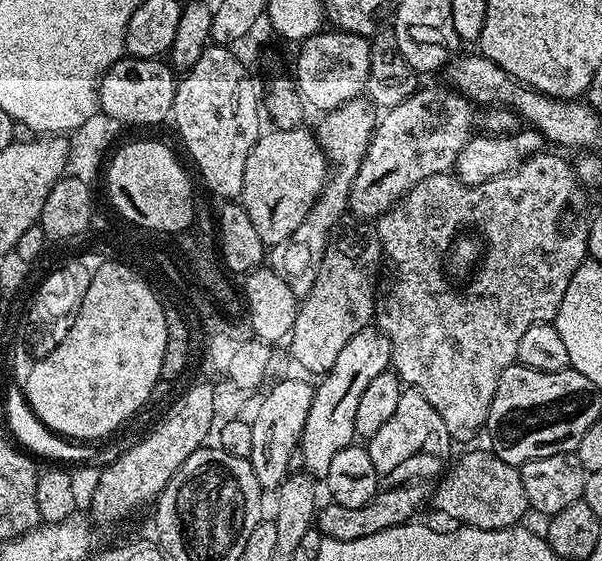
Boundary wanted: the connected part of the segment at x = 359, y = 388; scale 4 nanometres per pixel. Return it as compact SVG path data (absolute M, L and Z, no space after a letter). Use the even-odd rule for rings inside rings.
M376 326L364 327L347 341L347 345L343 345L339 357L335 357L335 365L331 365L329 372L316 384L307 425L303 425L299 450L308 474L324 477L335 453L354 442L357 435L355 409L359 406L359 397L363 397L371 377L379 377L379 373L390 370L390 367L389 338Z

